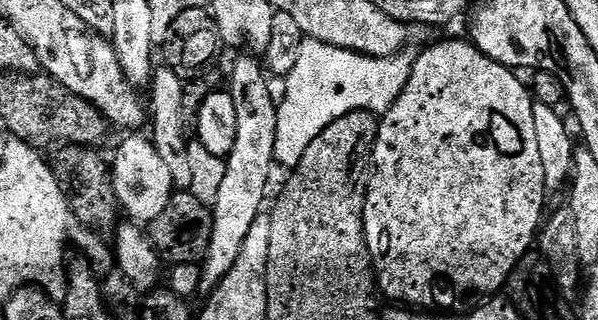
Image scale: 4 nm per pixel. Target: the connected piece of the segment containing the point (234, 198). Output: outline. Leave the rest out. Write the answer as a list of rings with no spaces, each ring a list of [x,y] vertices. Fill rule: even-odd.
[[[246,53],[243,59],[234,63],[228,75],[228,90],[232,97],[232,105],[236,108],[236,145],[232,145],[232,153],[227,155],[224,181],[220,184],[220,197],[216,197],[212,214],[212,241],[201,260],[201,290],[210,293],[219,281],[232,269],[240,256],[248,229],[263,214],[262,202],[266,199],[266,186],[270,183],[270,170],[275,170],[274,146],[276,145],[276,117],[278,103],[270,96],[270,87],[266,84],[266,75],[262,67]]]

